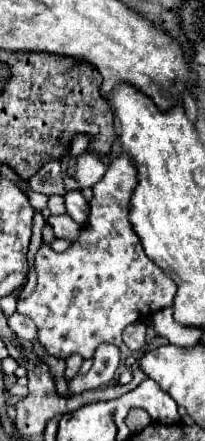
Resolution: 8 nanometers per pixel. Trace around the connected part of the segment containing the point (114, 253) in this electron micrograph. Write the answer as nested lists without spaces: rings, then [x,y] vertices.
[[[122,152],[118,158],[112,160],[104,178],[92,186],[94,198],[90,200],[88,224],[82,228],[78,240],[72,242],[72,246],[62,254],[54,252],[50,244],[40,246],[36,254],[36,290],[28,298],[18,302],[18,312],[30,316],[36,322],[40,342],[50,356],[66,360],[72,354],[80,354],[82,358],[92,358],[94,350],[102,342],[120,346],[122,330],[126,326],[146,320],[156,310],[172,306],[174,302],[174,280],[144,254],[142,244],[128,220],[130,196],[136,184],[136,166],[132,158]]]

